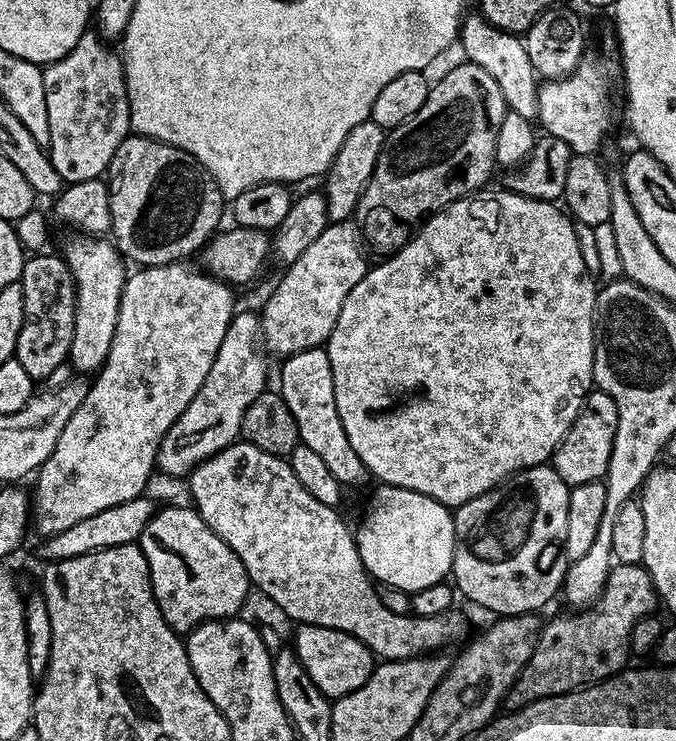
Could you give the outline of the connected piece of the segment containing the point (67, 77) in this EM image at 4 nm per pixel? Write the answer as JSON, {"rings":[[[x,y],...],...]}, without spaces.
{"rings":[[[89,30],[82,38],[78,38],[78,46],[74,46],[66,58],[56,60],[44,68],[46,111],[50,121],[50,142],[46,145],[46,151],[65,185],[101,179],[114,158],[114,150],[118,150],[118,146],[122,146],[122,142],[132,132],[124,61],[121,53],[112,48],[115,47],[109,41]]]}

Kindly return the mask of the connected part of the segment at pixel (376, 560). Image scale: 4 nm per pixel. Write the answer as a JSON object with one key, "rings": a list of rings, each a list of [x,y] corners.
{"rings":[[[385,484],[377,487],[368,509],[364,512],[364,521],[360,529],[355,529],[354,535],[358,554],[364,563],[364,569],[377,585],[397,588],[409,594],[418,590],[426,590],[426,586],[443,584],[449,579],[456,545],[453,509],[447,508],[442,502],[430,498],[426,494],[418,494],[414,490],[406,490],[398,486]]]}

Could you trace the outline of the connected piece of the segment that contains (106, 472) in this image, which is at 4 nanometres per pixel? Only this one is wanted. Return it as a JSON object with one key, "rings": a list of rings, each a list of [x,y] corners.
{"rings":[[[177,262],[144,266],[125,279],[110,354],[95,373],[93,380],[96,381],[88,384],[88,393],[78,410],[70,414],[70,422],[66,422],[58,446],[54,446],[50,458],[46,458],[34,476],[36,493],[33,491],[30,496],[31,515],[35,531],[37,528],[41,537],[70,530],[74,522],[82,522],[82,518],[90,518],[90,514],[145,495],[144,487],[156,468],[162,438],[166,438],[170,426],[174,426],[182,410],[190,406],[202,382],[206,382],[206,374],[210,374],[210,366],[214,366],[214,358],[218,358],[218,346],[222,346],[222,338],[226,338],[237,305],[232,297],[233,289],[223,280],[199,267],[187,268],[186,265]]]}

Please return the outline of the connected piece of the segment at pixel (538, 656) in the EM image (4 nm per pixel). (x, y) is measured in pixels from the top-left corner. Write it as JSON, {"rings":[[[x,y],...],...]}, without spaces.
{"rings":[[[616,564],[608,573],[602,594],[589,607],[583,610],[573,611],[573,616],[556,616],[552,621],[545,623],[540,629],[538,646],[526,662],[526,666],[518,674],[514,686],[506,697],[509,709],[524,708],[527,704],[534,703],[547,696],[563,696],[565,692],[574,692],[577,688],[583,688],[589,684],[607,680],[615,676],[629,663],[630,634],[632,628],[643,616],[651,616],[657,611],[658,597],[656,587],[650,578],[650,574],[640,564]]]}

